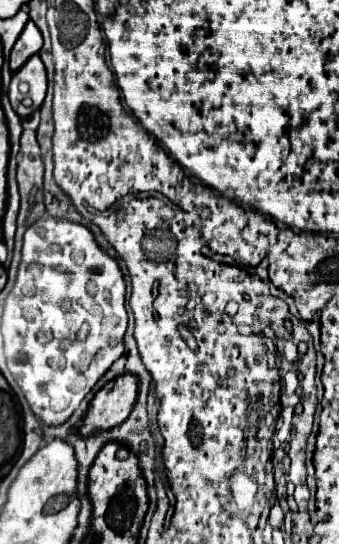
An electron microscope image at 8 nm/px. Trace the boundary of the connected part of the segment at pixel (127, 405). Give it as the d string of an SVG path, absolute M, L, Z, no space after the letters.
M120 375L102 387L90 403L84 423L88 427L110 429L120 425L132 411L138 397L138 379L136 375Z

